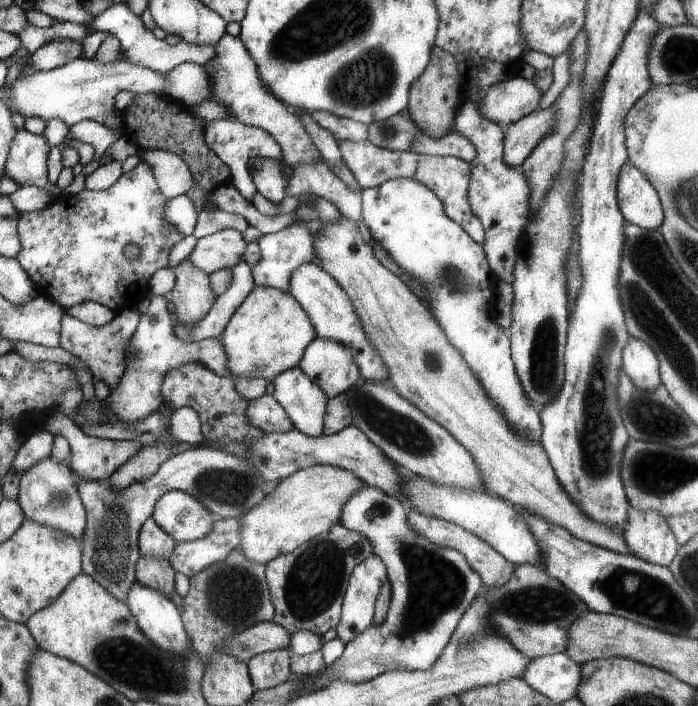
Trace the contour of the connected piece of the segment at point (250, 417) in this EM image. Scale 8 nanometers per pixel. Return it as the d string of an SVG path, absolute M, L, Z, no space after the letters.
M268 393L249 401L249 406L246 408L246 420L254 428L265 433L288 432L294 428L284 406Z

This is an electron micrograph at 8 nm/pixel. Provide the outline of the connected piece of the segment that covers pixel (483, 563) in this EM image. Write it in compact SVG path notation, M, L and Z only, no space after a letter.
M414 510L409 512L409 520L410 524L412 524L412 528L414 528L418 534L428 536L434 544L462 552L462 554L466 556L466 560L468 560L470 566L482 576L482 582L485 583L485 587L490 589L498 588L498 586L504 586L504 584L512 578L512 574L514 574L514 570L516 570L516 565L510 563L509 560L505 559L497 550L494 550L494 547L490 546L490 543L486 543L484 539L480 539L477 535L466 531L464 527L457 526L457 524L447 522L444 519L418 514L418 512Z

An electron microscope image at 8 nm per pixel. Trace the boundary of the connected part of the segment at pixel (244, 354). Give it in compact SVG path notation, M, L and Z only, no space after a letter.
M255 286L220 334L226 366L234 380L260 377L273 380L278 374L300 366L305 351L316 339L312 320L301 304L289 292L268 286Z

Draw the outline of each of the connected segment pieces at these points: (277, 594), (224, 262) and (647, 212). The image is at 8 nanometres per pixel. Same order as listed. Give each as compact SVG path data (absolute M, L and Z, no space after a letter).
M336 523L328 532L304 542L298 549L289 554L282 554L265 564L265 576L272 591L272 600L276 608L272 623L285 628L289 634L298 630L310 630L322 637L328 630L336 629L341 621L341 610L348 589L348 580L352 570L361 565L362 560L374 554L373 546L358 532L350 532L344 526Z
M223 229L198 239L187 259L202 272L210 274L240 264L245 260L246 246L246 240L238 230Z
M629 161L622 166L617 197L622 215L631 224L657 230L665 221L665 207L657 188Z

